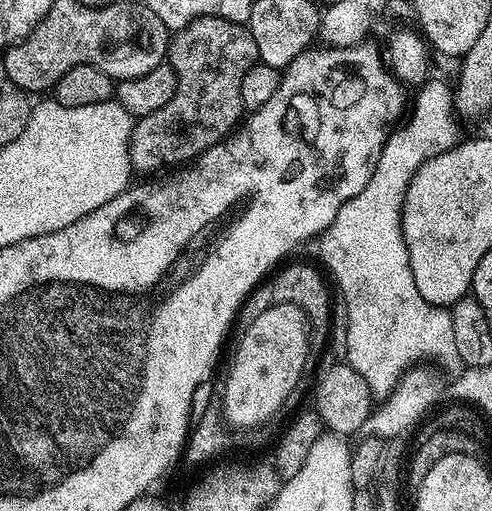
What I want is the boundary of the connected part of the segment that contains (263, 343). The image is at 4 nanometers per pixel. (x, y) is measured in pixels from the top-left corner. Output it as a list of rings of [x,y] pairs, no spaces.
[[[280,304],[271,306],[271,310],[263,310],[263,314],[259,314],[259,318],[255,318],[240,335],[233,361],[227,364],[229,373],[222,410],[224,423],[230,429],[252,430],[268,425],[277,416],[276,412],[286,407],[287,396],[306,375],[311,325],[302,308]]]

